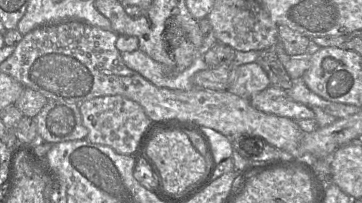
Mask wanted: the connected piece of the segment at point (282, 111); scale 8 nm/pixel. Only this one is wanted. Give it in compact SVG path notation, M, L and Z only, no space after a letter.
M270 85L265 90L251 96L249 102L259 111L294 121L315 119L312 109L294 101L287 91Z

